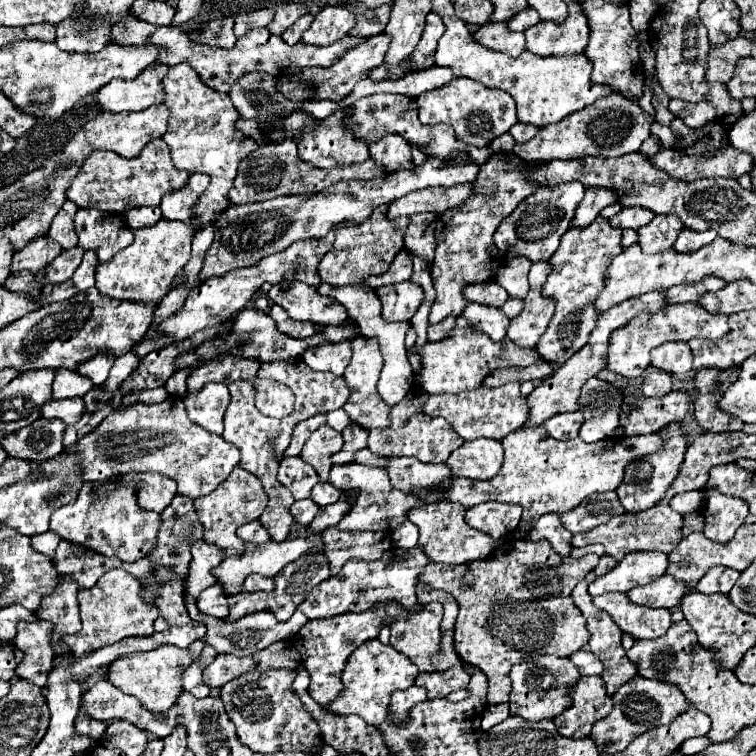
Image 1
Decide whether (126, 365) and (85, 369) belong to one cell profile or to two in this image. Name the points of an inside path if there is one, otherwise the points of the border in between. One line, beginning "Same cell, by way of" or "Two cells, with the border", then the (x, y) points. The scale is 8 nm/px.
Two cells, with the border (100, 387), (108, 379), (108, 376), (110, 375), (110, 370), (114, 367), (114, 362), (116, 362), (116, 357)

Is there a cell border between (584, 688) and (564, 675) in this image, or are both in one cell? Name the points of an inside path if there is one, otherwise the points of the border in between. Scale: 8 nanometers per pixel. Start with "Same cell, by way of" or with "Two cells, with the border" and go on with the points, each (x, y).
Two cells, with the border (553, 719), (571, 706), (567, 689), (574, 685), (581, 675)

